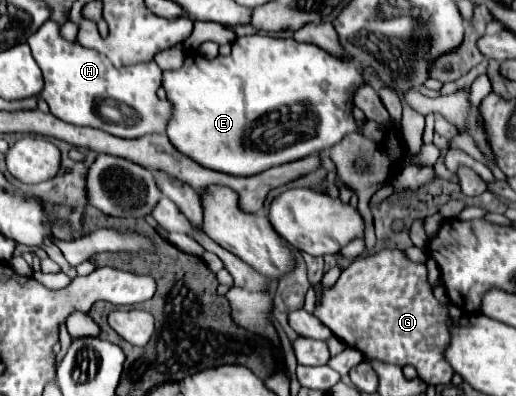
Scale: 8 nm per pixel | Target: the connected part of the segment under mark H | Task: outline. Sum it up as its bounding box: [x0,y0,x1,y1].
[29,20,171,138]

